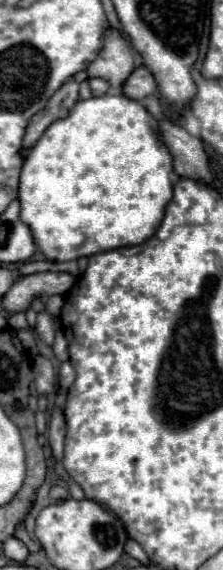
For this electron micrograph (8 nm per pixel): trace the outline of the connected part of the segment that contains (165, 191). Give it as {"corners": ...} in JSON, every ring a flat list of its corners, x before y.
{"corners":[[123,93,79,99,69,115,53,121,33,145,19,179,21,221,31,227,35,243,51,261,71,261,143,243,161,223,165,203,171,197,173,157,159,135,157,119,139,101]]}

